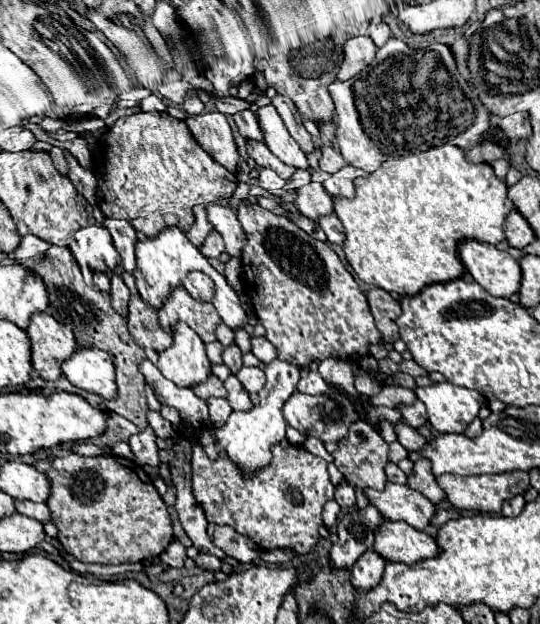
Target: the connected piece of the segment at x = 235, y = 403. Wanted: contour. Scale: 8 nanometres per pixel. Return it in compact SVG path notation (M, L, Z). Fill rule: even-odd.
M230 375L224 381L224 387L228 389L228 401L230 401L230 407L234 411L248 411L248 407L252 407L248 391L244 389L244 385L234 375Z

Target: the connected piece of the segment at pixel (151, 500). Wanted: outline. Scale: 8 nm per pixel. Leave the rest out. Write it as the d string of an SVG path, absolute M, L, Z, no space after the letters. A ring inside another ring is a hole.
M64 453L54 459L46 475L52 483L52 495L48 497L46 505L52 513L52 521L58 527L58 541L74 559L82 563L102 565L138 563L158 557L174 541L170 513L160 493L152 485L152 479L144 473L138 463L114 455L82 457L76 453Z

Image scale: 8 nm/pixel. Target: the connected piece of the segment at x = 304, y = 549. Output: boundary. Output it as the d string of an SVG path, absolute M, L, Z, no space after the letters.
M182 423L180 435L192 443L192 493L200 507L206 513L206 519L216 525L228 525L236 529L238 533L250 537L260 549L278 549L278 547L290 547L298 555L308 553L320 539L318 527L322 525L322 507L326 501L334 499L334 485L330 483L328 471L326 471L326 461L308 453L302 445L288 445L282 447L276 443L272 447L272 463L262 467L254 475L246 475L236 463L228 459L228 455L222 451L216 461L212 461L204 447L200 445L200 435L204 433L204 427L192 427L190 423Z

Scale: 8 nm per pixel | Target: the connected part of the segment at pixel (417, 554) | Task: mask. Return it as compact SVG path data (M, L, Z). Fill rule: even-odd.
M384 521L376 531L374 551L380 553L386 561L408 565L438 557L442 553L434 537L410 527L404 521Z

